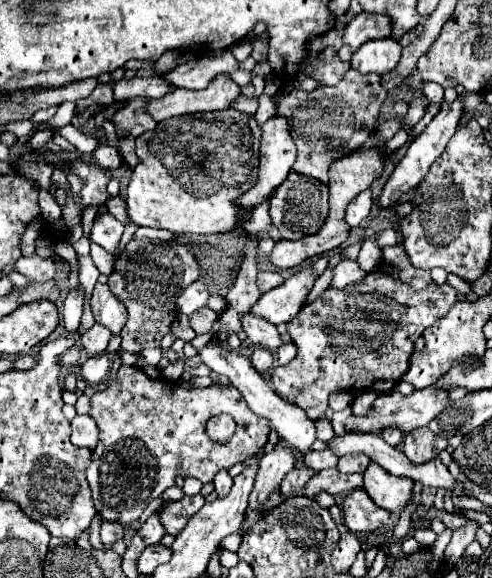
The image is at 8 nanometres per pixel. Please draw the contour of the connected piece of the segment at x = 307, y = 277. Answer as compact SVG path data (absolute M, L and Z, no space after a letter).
M306 266L278 288L272 288L270 292L262 294L262 298L252 306L250 312L272 324L290 322L302 308L308 292L314 286L314 280L316 280L314 270Z

